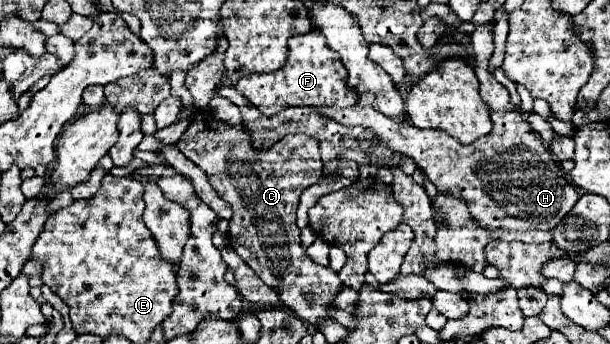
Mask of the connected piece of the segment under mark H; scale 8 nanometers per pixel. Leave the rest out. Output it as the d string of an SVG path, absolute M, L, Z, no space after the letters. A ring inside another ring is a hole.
M479 25L473 33L471 33L471 45L473 45L473 53L475 53L475 73L479 77L479 95L481 99L489 105L491 111L491 123L493 129L489 135L485 135L483 139L477 139L471 145L463 145L457 139L451 139L451 135L447 135L445 131L423 131L417 127L411 127L409 123L397 123L377 111L373 111L371 107L347 107L347 109L335 109L335 107L317 107L319 113L323 115L331 115L331 119L337 119L343 125L361 125L361 127L369 127L377 133L377 137L381 139L383 145L401 151L403 155L411 157L419 169L423 169L423 173L431 179L431 183L449 195L455 195L457 199L463 199L463 203L467 203L471 217L487 231L493 229L509 229L509 231L533 231L533 229L553 229L569 211L571 207L577 203L579 193L575 187L571 187L567 183L567 179L563 177L561 169L557 167L557 163L553 161L551 153L545 149L543 141L539 139L539 135L535 135L529 127L529 123L525 123L525 117L519 109L519 105L515 105L511 101L509 91L495 81L495 77L489 73L487 65L489 65L489 57L493 55L493 31L487 29L489 25Z

